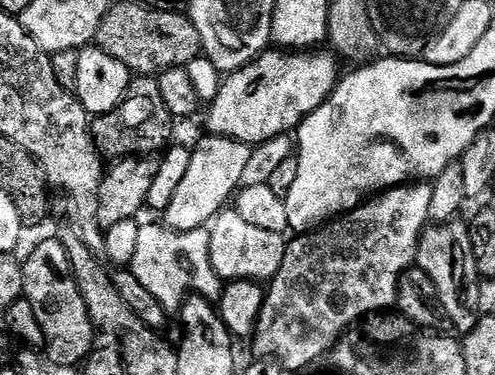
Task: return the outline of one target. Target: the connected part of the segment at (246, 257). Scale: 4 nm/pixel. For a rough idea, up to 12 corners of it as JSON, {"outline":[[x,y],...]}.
{"outline":[[233,209],[209,230],[222,280],[270,281],[288,245]]}

